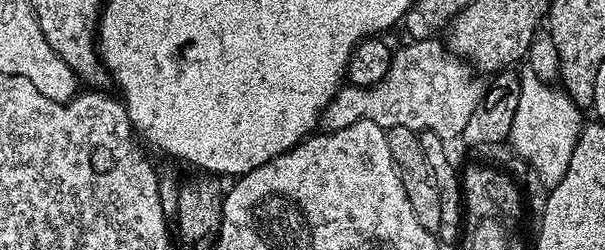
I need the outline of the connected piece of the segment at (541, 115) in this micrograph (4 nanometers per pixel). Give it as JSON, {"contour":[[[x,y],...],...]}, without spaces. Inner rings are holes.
{"contour":[[[525,66],[519,75],[519,102],[515,106],[515,122],[511,122],[508,143],[513,144],[514,150],[529,163],[542,189],[548,190],[563,182],[563,174],[567,174],[567,166],[571,166],[571,153],[583,127],[583,112],[564,90],[550,81],[541,80],[535,70]]]}

